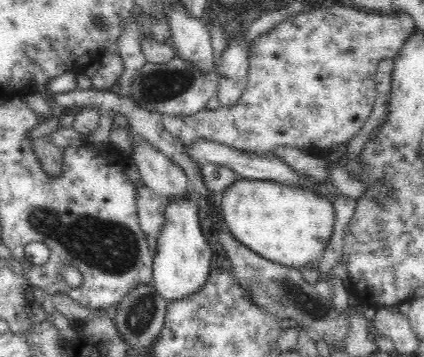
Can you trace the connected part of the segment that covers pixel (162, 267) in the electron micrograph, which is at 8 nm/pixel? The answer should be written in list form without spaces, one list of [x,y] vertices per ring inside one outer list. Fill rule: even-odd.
[[[194,193],[184,199],[171,199],[165,211],[165,226],[157,237],[158,246],[153,261],[153,274],[150,284],[159,296],[167,301],[188,298],[196,294],[206,284],[212,266],[212,250],[202,234],[198,204]]]

